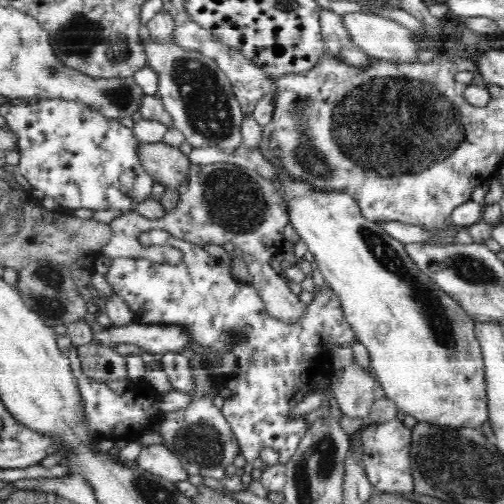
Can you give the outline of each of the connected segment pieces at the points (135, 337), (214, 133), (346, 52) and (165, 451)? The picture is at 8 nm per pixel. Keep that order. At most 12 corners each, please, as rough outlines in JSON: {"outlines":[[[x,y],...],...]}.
{"outlines":[[[134,320],[92,334],[115,348],[134,344],[155,353],[179,352],[191,342],[178,325]],[[143,44],[157,96],[193,148],[236,150],[230,79],[197,49]],[[321,8],[329,55],[352,66],[374,58],[351,42],[341,18]],[[162,444],[142,447],[133,466],[174,483],[189,476]]]}

